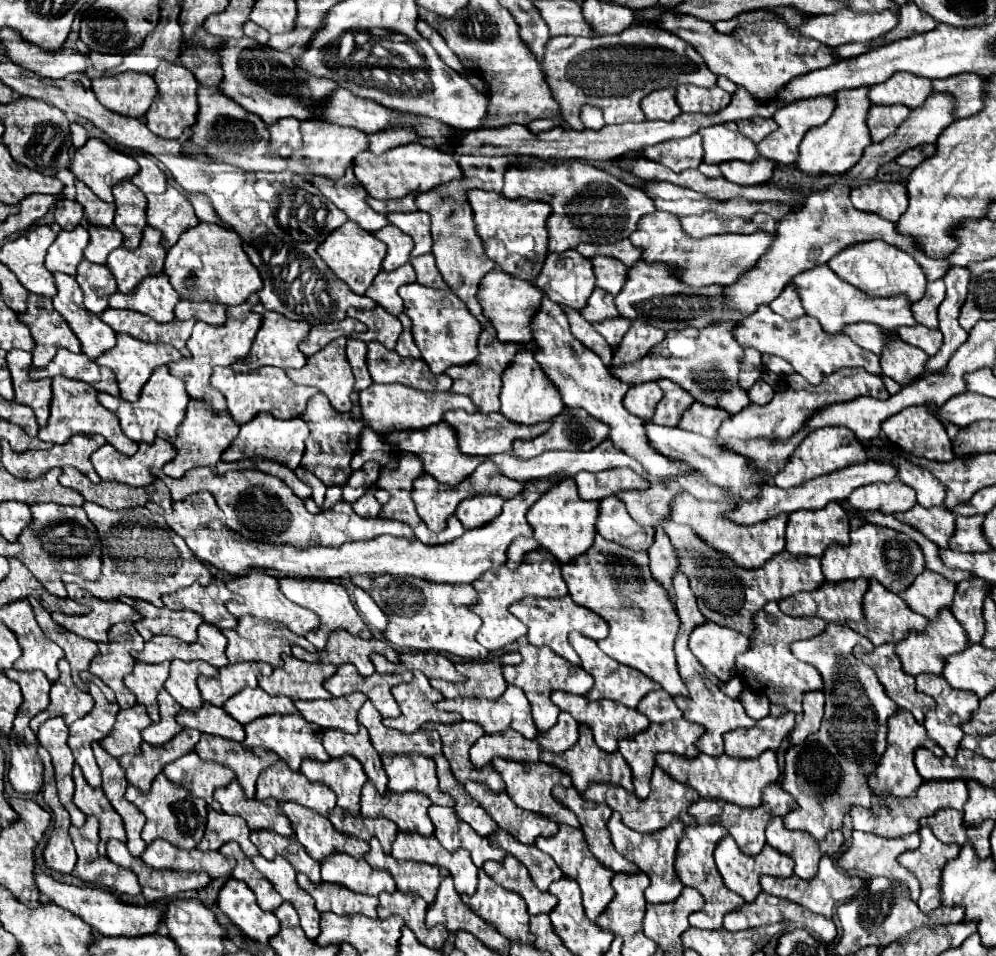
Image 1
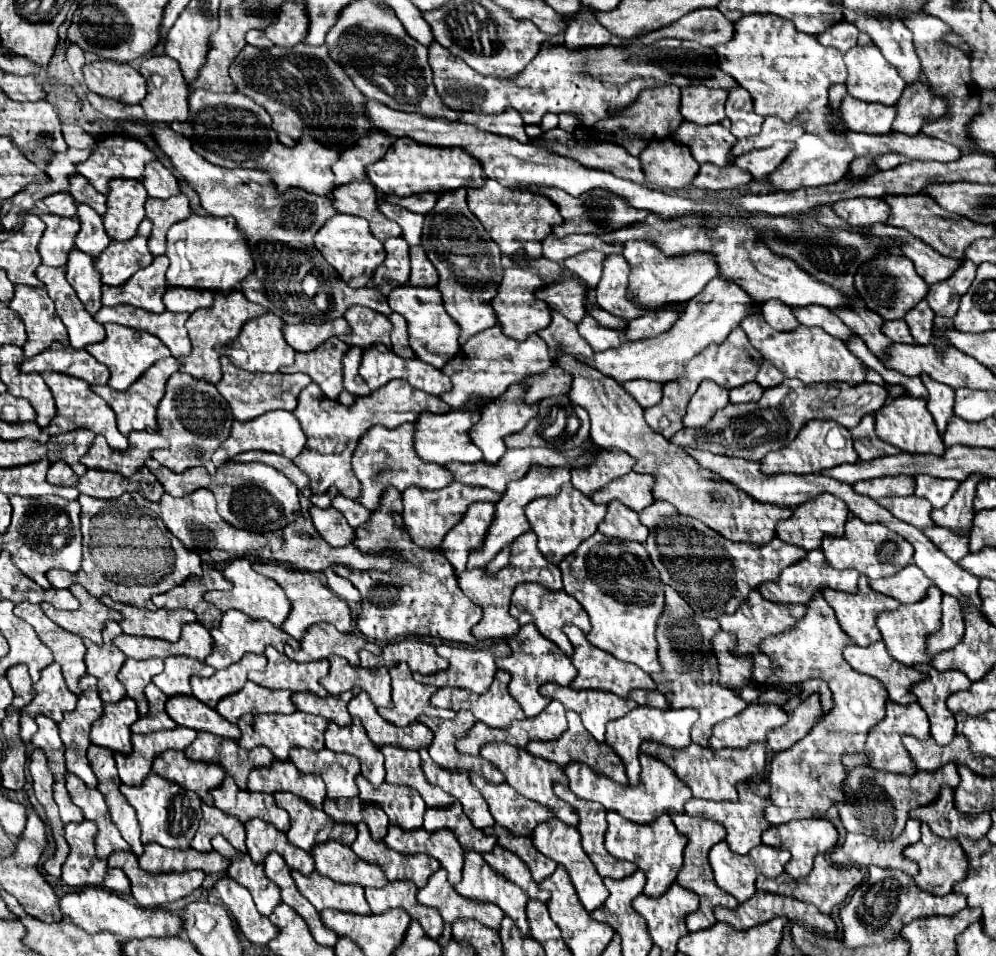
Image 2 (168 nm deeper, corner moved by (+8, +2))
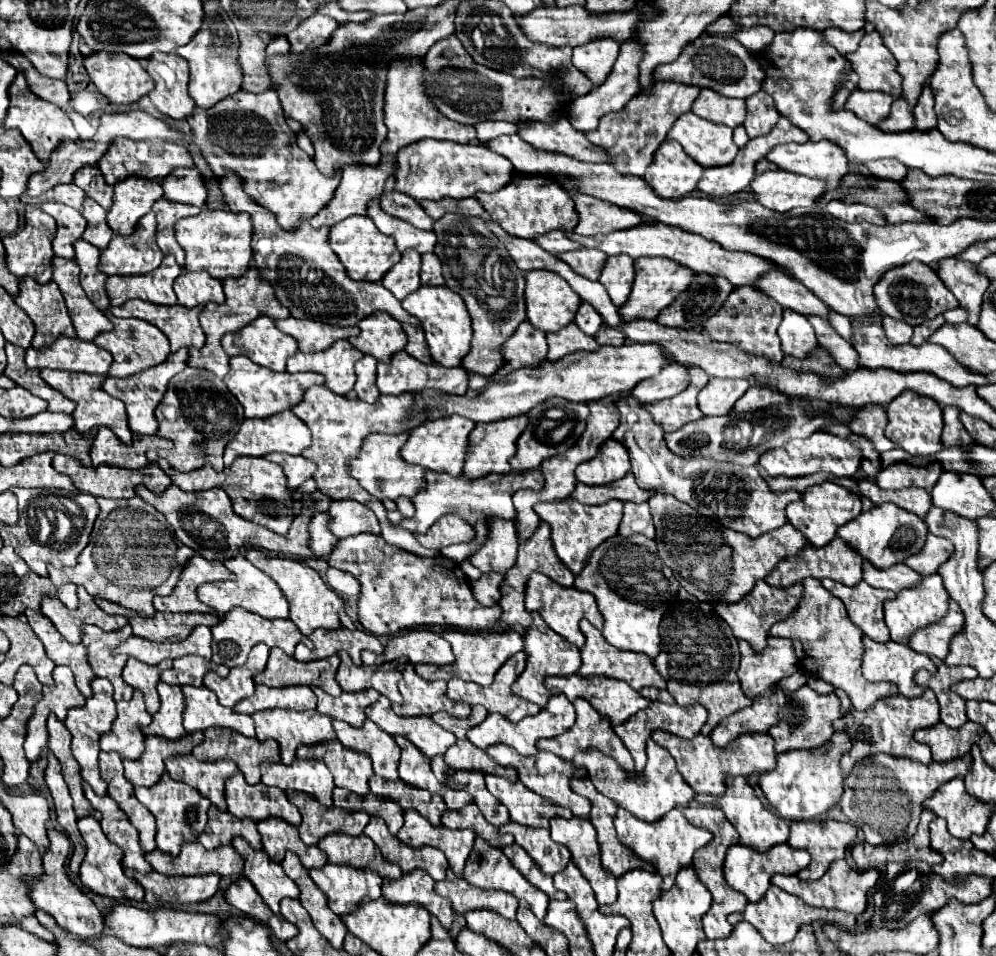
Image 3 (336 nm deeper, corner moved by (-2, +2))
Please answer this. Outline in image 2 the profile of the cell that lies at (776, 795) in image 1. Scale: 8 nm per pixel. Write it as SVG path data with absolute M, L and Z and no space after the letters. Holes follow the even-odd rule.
M754 793L754 803L736 801L736 803L700 803L702 817L722 823L728 831L726 843L738 855L748 855L750 849L762 843L762 833L770 827L764 817L764 807L768 805L766 797Z

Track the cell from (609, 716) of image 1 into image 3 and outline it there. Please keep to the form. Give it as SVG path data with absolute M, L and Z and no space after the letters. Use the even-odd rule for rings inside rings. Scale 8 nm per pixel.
M570 675L570 677L548 677L544 681L546 689L550 691L560 691L564 693L570 701L576 701L576 699L586 699L602 717L606 717L610 721L610 727L616 727L620 723L624 723L630 715L646 709L650 705L648 699L644 699L638 691L634 691L628 683L624 681L618 681L618 679L586 679L586 677L580 677L580 675Z

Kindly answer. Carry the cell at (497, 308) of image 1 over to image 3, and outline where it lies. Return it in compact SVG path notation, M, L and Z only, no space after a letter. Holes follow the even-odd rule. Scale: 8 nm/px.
M532 269L526 275L526 289L524 289L524 301L526 301L526 317L532 323L532 327L540 331L560 331L566 327L566 323L574 321L574 311L578 309L578 295L570 291L570 285L552 271Z

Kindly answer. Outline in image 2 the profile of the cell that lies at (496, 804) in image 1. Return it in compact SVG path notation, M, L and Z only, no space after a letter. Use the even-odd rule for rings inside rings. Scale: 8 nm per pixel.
M470 775L470 779L488 801L490 813L496 823L516 835L530 835L536 825L554 817L548 807L522 797L520 793L512 791L512 787L508 787L506 783L494 785L488 783L482 775Z

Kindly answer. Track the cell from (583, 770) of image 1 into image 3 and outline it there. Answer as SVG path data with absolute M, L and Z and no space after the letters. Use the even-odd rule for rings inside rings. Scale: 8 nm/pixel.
M576 699L576 701L574 701L574 707L576 707L576 717L578 717L578 719L588 719L588 723L586 723L586 721L576 721L576 725L574 725L570 731L566 731L564 735L558 735L558 737L554 737L554 739L538 739L536 747L542 749L542 751L550 751L550 753L554 753L554 755L558 755L558 757L562 757L562 759L566 759L566 761L570 761L570 759L574 757L574 753L578 753L578 751L596 749L596 751L600 751L600 753L612 757L626 773L632 773L632 771L634 771L634 761L632 761L632 757L628 755L628 751L626 751L626 747L622 745L622 741L614 735L614 731L612 731L610 725L606 723L606 719L602 719L602 717L598 715L598 711L594 711L594 707L590 707L590 703L586 703L584 699L580 699L580 701Z

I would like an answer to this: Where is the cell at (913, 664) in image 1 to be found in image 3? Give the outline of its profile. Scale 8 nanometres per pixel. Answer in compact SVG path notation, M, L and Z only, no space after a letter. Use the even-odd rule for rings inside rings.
M928 575L928 577L922 579L922 587L914 587L910 591L900 591L896 595L896 599L886 601L886 605L884 605L884 615L886 615L884 619L886 619L886 625L890 629L892 641L908 645L908 639L920 627L936 623L948 613L948 601L950 601L950 597L948 597L944 585L942 585L942 577L940 575Z

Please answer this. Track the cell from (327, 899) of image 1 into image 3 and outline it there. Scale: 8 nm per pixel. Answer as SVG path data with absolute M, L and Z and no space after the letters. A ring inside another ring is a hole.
M326 863L322 869L308 871L318 889L328 897L328 907L336 915L346 915L360 907L364 897L378 899L382 877L370 869L354 869L348 865Z

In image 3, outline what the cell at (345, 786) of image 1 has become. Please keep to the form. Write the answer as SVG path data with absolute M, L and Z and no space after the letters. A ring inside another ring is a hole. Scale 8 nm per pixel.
M330 741L330 743L318 743L318 745L302 745L296 753L300 759L318 759L324 761L326 767L334 775L334 783L340 789L352 791L356 795L368 795L368 779L374 775L370 767L370 759L366 755L358 755L356 751L350 751L342 747L342 743Z

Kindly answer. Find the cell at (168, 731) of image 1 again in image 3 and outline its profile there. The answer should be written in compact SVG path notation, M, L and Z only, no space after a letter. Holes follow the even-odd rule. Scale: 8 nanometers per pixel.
M158 683L158 695L160 695L160 711L152 717L152 723L148 727L142 727L144 735L160 735L168 739L178 739L186 735L186 729L182 727L182 689L178 685Z

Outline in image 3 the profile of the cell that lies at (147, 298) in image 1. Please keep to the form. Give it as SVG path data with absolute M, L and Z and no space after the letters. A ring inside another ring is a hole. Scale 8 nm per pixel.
M166 255L162 265L146 275L134 275L122 279L120 275L108 277L106 291L112 305L122 305L128 299L142 299L156 305L174 305L176 295L172 283L182 273L182 267L176 263L174 255Z

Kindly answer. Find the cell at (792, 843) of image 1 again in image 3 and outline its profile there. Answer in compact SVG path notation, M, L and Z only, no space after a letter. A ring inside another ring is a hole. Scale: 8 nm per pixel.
M810 821L790 823L788 845L792 849L804 849L812 861L798 873L800 879L820 879L828 865L836 859L844 859L844 851L856 839L856 827L842 821Z

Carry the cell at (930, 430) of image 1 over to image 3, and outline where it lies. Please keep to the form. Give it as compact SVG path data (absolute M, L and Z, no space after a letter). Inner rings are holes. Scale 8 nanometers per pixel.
M904 391L902 395L898 395L898 399L894 399L888 407L888 427L886 427L886 437L900 449L908 451L910 455L916 457L930 457L936 455L938 451L944 449L942 443L942 409L938 407L938 403L930 397L920 397L914 391Z

